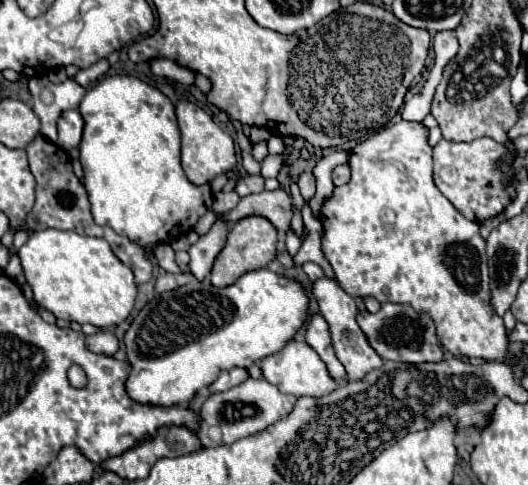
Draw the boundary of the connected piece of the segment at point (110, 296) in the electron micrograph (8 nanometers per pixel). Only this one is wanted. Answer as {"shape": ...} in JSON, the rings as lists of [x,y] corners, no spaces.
{"shape":[[[38,230],[18,250],[18,258],[36,304],[56,318],[108,330],[132,312],[136,300],[134,274],[114,256],[102,238],[80,236],[70,230]]]}

